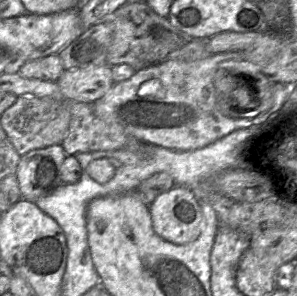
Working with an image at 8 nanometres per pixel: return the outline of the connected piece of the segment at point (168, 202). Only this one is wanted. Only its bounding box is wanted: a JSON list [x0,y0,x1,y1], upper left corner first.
[149,185,203,245]

